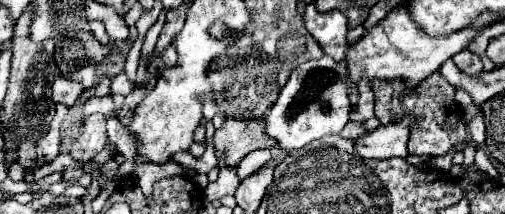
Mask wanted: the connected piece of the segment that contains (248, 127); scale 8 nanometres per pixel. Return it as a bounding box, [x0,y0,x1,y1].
[215,118,277,164]

